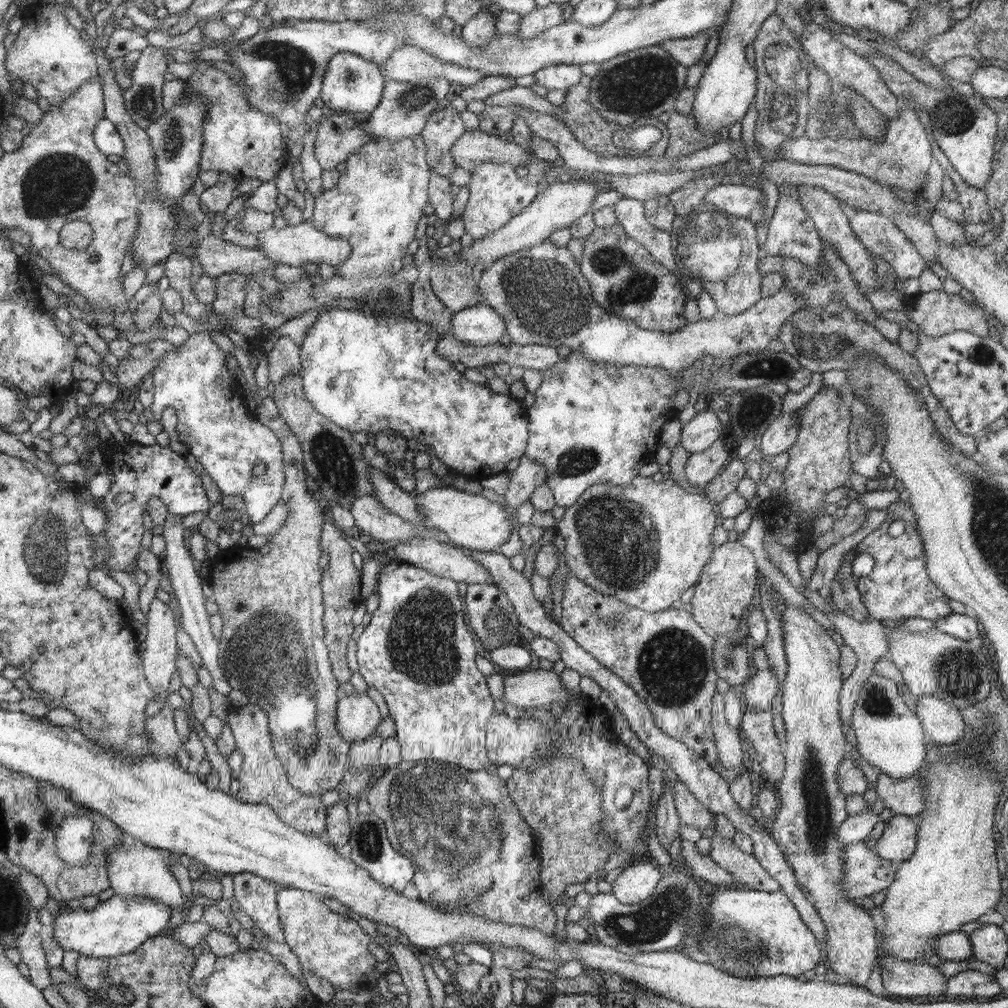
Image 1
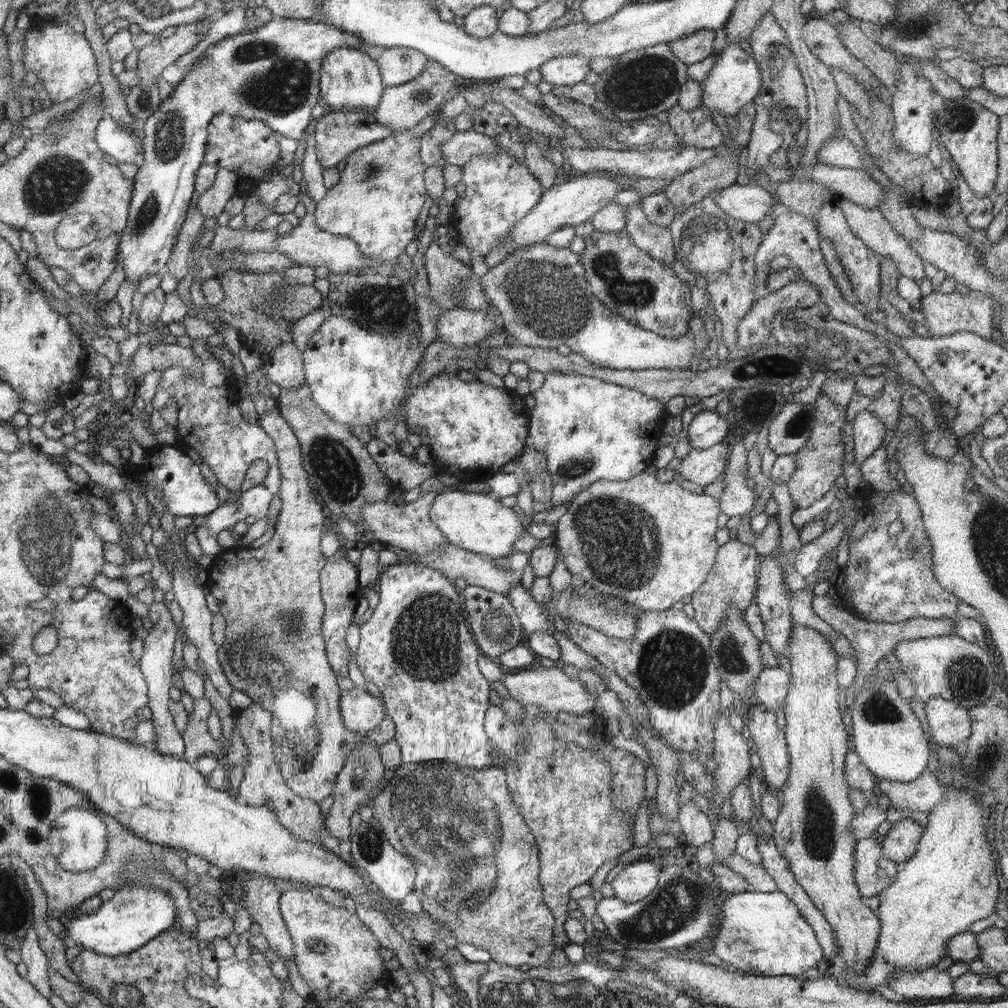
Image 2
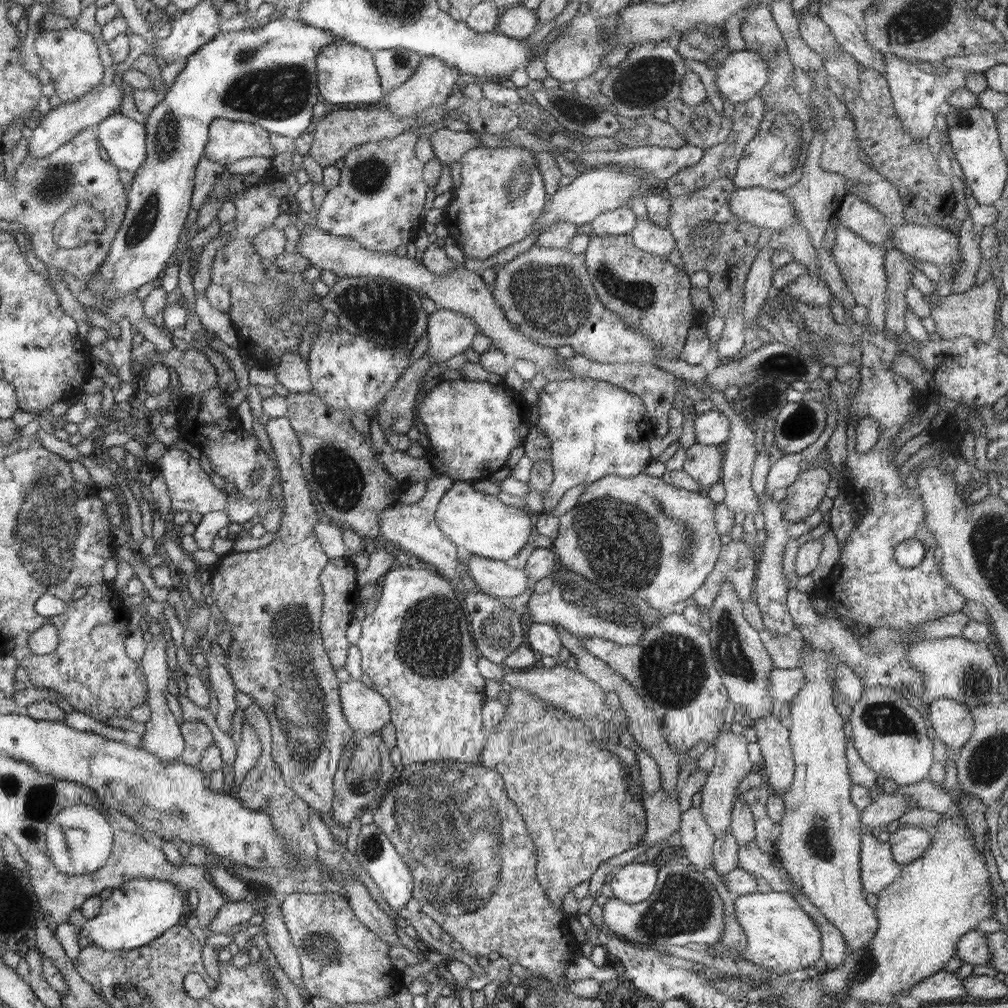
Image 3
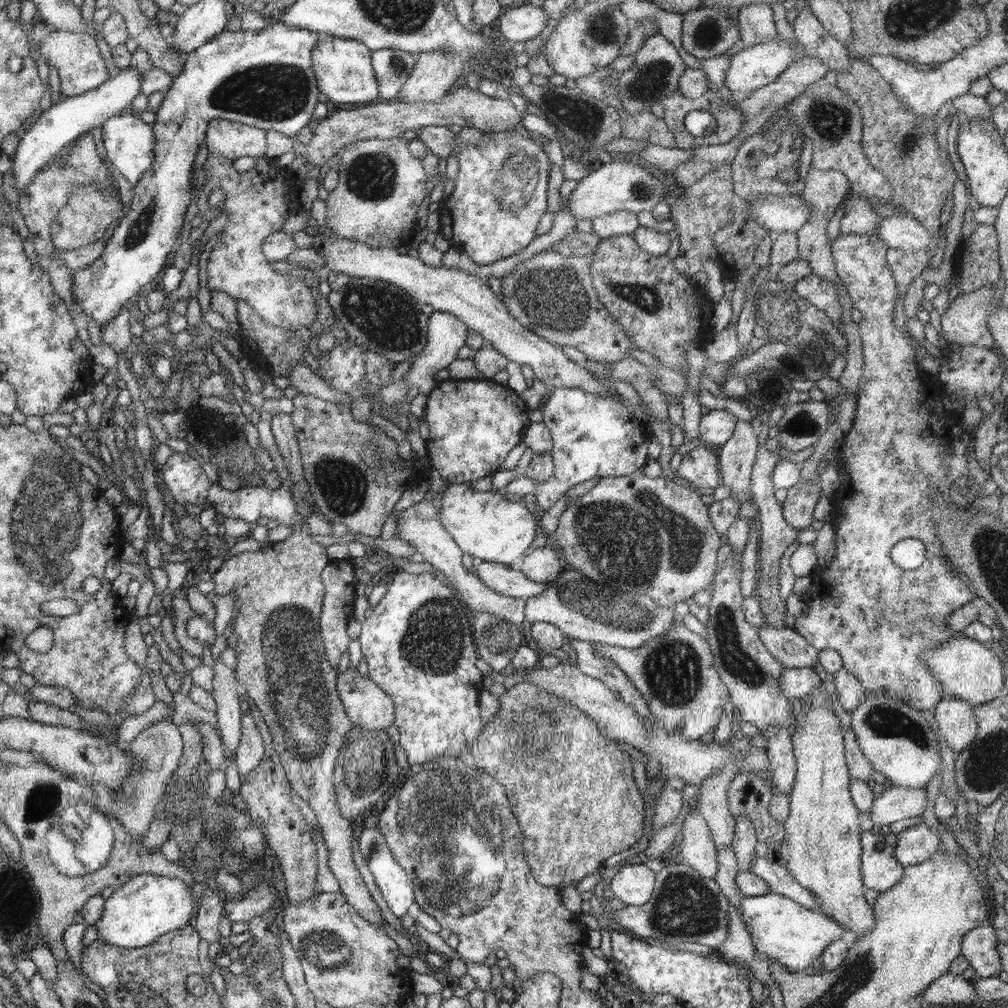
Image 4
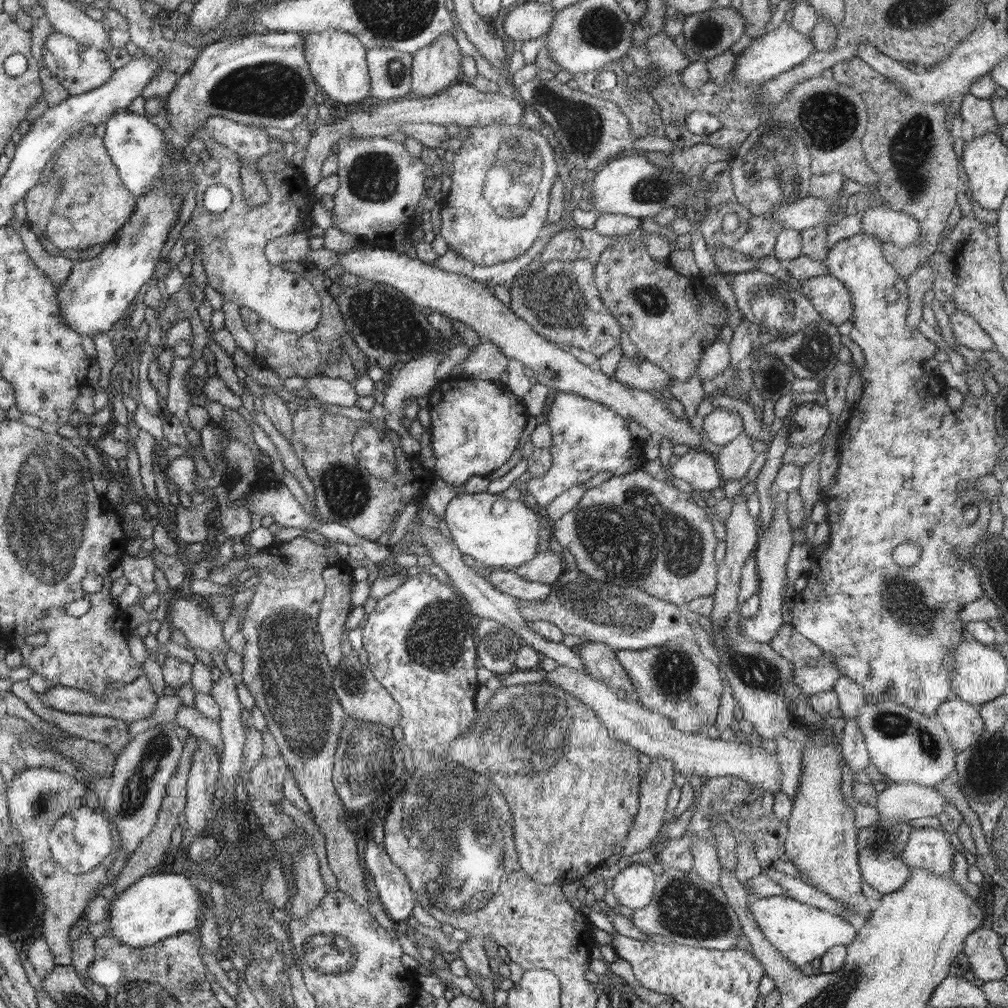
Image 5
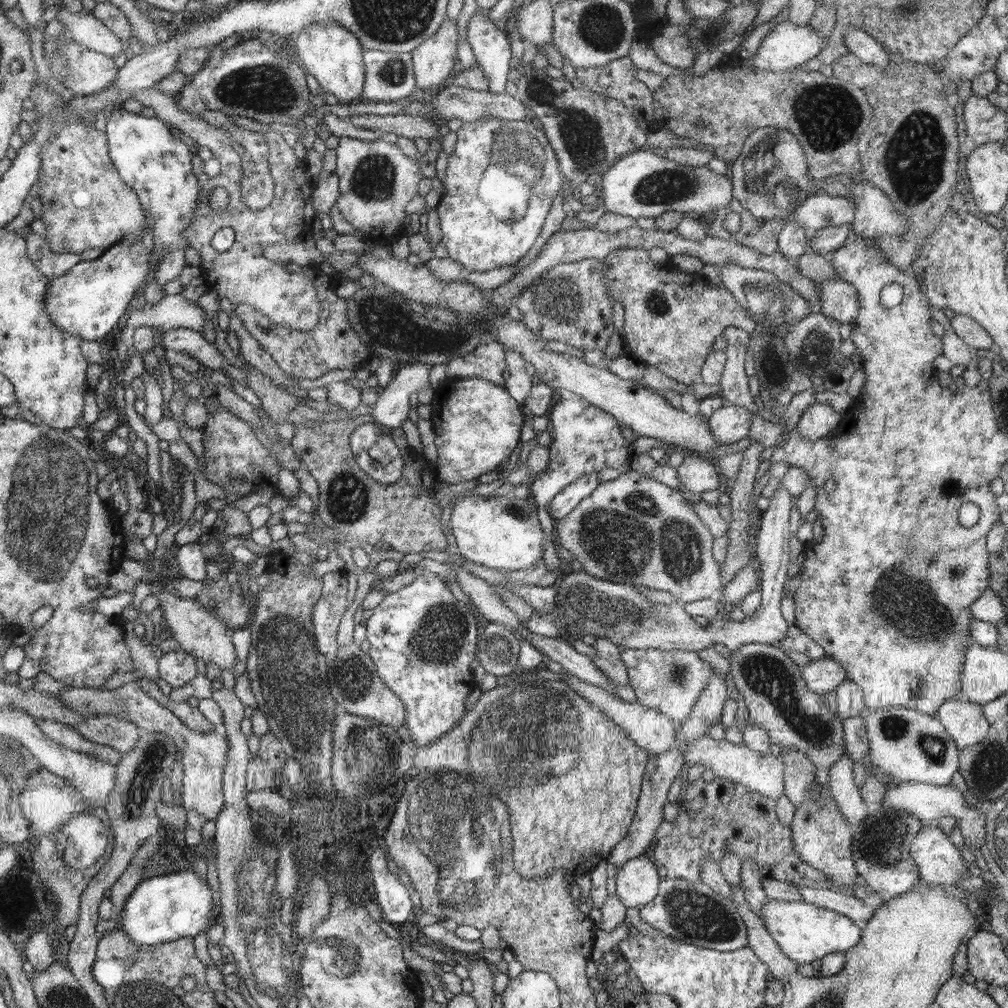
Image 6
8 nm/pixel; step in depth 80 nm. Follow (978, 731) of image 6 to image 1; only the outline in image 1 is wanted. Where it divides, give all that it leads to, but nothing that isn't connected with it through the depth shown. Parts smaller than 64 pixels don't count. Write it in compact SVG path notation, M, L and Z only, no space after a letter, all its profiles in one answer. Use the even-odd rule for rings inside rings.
M920 695L914 712L934 744L954 744L964 735L961 709L932 695Z

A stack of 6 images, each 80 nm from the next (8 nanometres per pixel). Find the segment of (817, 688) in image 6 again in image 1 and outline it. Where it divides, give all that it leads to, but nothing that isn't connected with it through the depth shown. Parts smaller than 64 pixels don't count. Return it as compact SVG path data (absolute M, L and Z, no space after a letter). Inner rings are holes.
M769 669L760 670L737 689L747 712L770 712L779 682Z

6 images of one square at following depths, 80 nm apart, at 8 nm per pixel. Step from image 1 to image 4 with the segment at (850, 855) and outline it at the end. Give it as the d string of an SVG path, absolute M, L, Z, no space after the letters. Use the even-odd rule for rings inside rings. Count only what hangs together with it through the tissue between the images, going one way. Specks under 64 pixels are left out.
M872 830L861 833L861 873L863 885L866 890L876 890L881 893L892 888L899 882L904 874L904 866L903 864L900 864L894 856L896 834L890 832L882 839L884 846L878 846L879 836L874 835L871 831Z

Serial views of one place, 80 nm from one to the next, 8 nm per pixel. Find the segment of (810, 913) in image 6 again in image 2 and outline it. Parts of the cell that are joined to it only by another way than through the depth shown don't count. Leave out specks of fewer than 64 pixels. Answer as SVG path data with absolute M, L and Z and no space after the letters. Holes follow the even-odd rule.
M740 892L727 894L721 900L719 935L713 937L714 954L731 964L733 970L746 970L747 974L760 976L802 976L810 968L826 958L815 935L815 930L806 922L798 907L782 892Z

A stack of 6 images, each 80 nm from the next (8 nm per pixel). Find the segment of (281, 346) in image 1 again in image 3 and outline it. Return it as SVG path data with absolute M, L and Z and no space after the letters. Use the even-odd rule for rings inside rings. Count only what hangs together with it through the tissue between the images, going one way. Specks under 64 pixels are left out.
M298 351L282 354L275 369L277 383L285 386L290 393L313 392L308 363Z

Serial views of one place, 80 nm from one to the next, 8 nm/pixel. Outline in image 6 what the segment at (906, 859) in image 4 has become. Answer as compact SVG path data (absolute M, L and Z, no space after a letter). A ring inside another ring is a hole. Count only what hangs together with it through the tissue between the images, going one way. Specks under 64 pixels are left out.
M936 825L924 826L919 831L911 842L909 855L914 859L919 878L929 885L942 885L947 888L954 885L963 874L968 874L969 863L960 855L960 843Z

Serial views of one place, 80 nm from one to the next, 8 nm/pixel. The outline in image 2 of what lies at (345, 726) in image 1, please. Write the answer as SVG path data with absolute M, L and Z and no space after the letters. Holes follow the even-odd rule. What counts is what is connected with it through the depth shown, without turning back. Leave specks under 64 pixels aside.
M354 686L342 692L341 712L347 730L363 738L384 720L382 702L370 696L364 687Z

